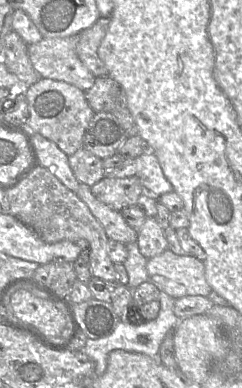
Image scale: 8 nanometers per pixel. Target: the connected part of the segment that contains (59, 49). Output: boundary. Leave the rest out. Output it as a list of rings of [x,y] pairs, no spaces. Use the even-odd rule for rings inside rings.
[[[78,35],[64,38],[43,38],[39,42],[29,45],[28,55],[33,68],[42,78],[63,81],[84,92],[89,90],[94,85],[96,77],[79,59],[76,52],[77,43]]]

